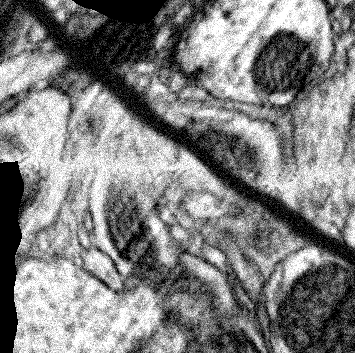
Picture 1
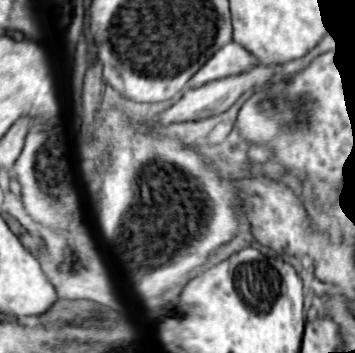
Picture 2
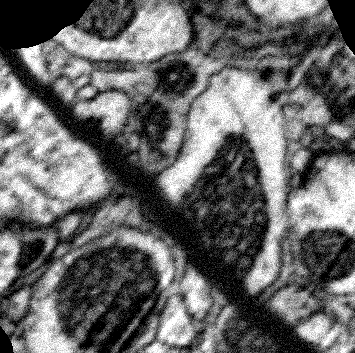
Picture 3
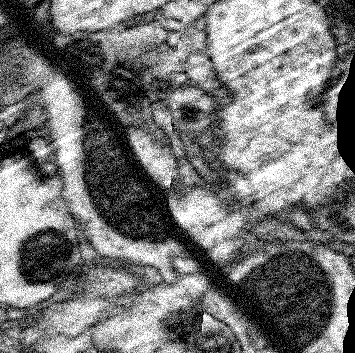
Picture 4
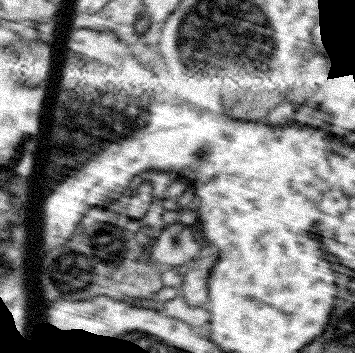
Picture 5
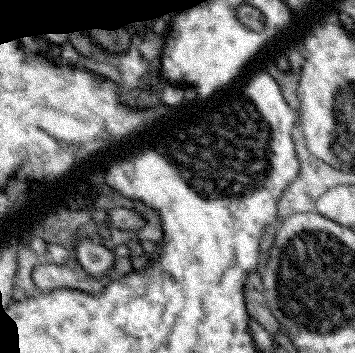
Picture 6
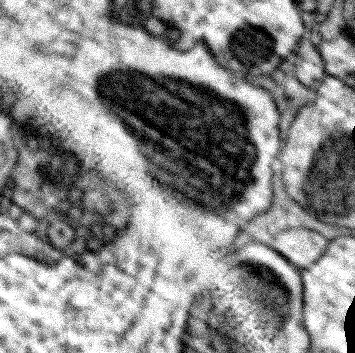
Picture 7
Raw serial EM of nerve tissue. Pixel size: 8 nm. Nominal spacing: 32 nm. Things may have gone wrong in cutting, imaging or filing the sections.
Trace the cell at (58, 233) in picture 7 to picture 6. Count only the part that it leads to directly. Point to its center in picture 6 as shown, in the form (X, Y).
(96, 260)

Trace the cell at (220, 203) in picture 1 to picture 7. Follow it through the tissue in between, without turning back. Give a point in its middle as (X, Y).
(94, 201)

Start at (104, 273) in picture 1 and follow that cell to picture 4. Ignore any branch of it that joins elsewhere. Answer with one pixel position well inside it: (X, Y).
(201, 69)

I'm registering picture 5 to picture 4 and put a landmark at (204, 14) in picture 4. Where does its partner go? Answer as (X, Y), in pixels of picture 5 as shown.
(209, 339)

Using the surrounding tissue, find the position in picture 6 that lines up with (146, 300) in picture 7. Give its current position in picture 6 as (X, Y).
(204, 301)

